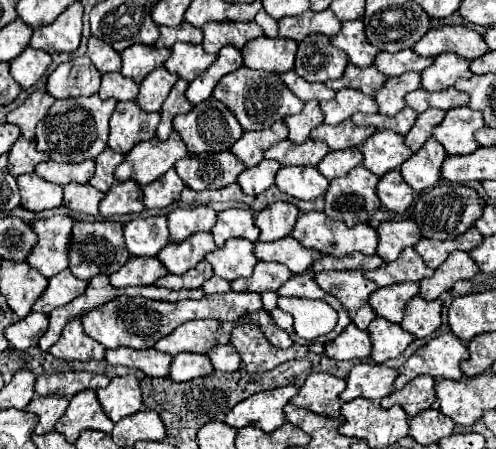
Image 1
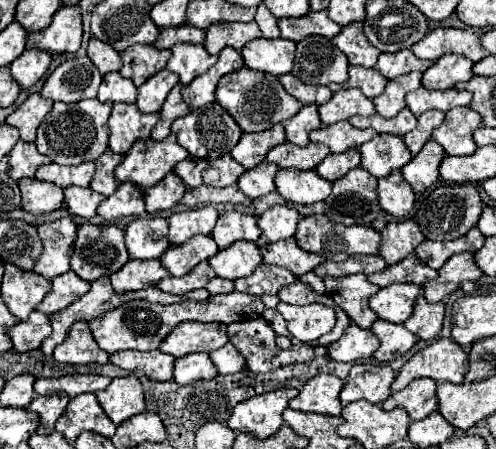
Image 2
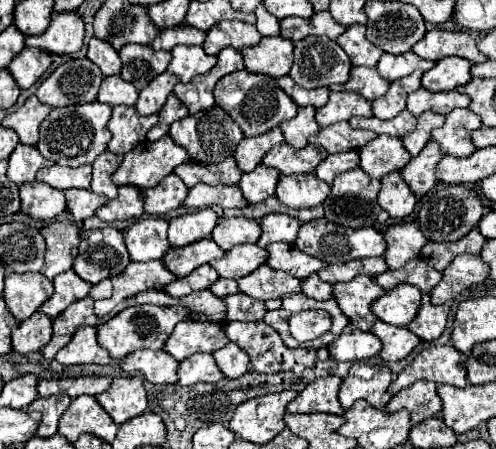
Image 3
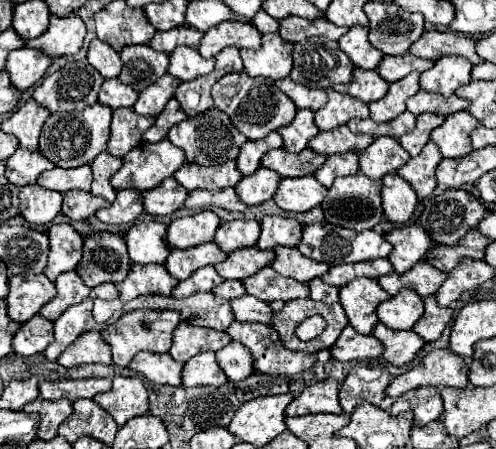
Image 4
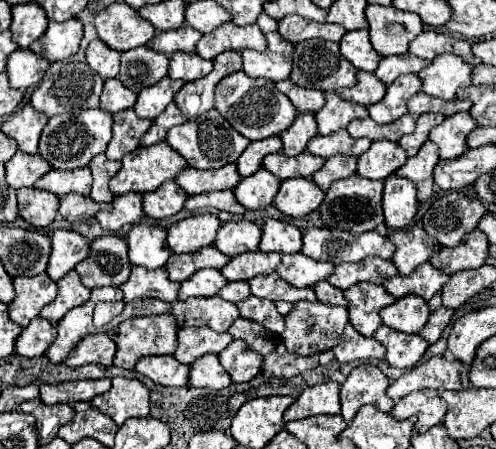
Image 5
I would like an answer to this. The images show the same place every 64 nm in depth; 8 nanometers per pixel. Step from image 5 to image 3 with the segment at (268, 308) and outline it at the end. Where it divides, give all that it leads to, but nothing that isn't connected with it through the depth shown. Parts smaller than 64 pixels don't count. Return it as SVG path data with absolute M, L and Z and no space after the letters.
M244 292L226 296L226 298L222 298L222 302L226 304L226 322L232 322L232 320L244 320L244 322L262 320L264 312L266 312L264 302L250 298Z

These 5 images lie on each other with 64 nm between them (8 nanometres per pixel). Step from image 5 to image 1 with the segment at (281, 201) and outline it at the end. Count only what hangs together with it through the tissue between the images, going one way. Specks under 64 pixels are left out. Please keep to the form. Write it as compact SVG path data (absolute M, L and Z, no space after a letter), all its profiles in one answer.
M282 166L276 174L276 186L288 196L314 200L328 188L328 180L314 166Z

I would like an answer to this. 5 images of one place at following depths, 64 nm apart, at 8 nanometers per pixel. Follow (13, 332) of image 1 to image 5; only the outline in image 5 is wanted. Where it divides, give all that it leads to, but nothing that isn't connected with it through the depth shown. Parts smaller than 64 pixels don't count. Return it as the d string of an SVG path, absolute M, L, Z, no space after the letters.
M34 318L16 338L16 354L32 358L42 356L56 338L56 328L44 318Z

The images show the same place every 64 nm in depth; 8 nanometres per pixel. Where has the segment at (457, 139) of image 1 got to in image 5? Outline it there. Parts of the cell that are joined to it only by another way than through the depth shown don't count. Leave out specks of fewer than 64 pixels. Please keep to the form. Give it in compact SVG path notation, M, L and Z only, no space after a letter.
M468 112L446 118L440 126L432 128L430 140L438 146L440 158L458 158L468 150L466 136L476 128L476 120Z

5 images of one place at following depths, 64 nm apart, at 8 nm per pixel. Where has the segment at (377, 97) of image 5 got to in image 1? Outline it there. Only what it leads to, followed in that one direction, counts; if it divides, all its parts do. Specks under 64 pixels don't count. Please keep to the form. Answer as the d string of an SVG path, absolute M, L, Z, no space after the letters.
M348 64L344 76L338 78L338 80L330 80L326 86L332 88L332 90L354 88L354 90L360 90L360 92L364 92L364 94L374 96L374 92L380 90L384 82L386 82L386 76L380 74L374 64L370 64L370 66Z

